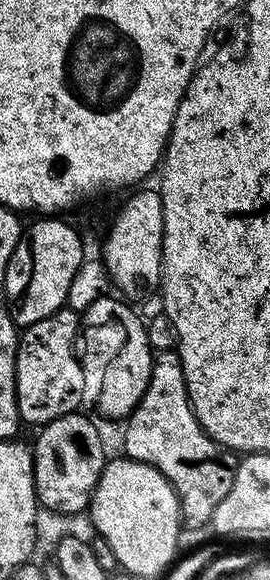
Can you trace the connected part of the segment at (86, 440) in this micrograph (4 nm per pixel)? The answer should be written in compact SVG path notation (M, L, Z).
M82 414L62 415L37 432L40 434L32 454L36 499L43 508L45 505L56 513L83 514L92 504L92 492L106 464L104 441L95 423Z

